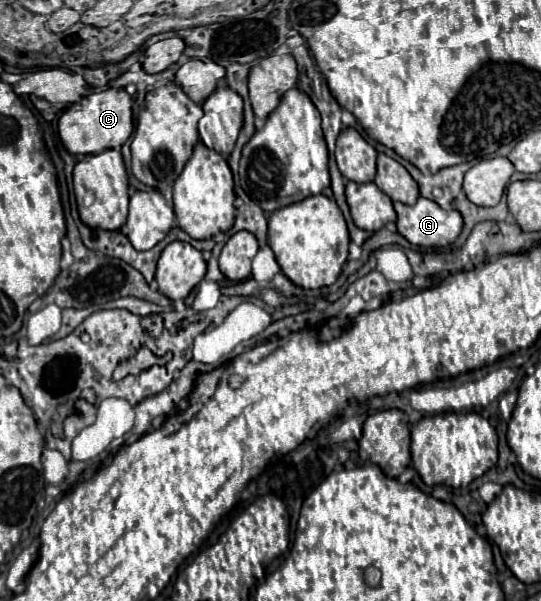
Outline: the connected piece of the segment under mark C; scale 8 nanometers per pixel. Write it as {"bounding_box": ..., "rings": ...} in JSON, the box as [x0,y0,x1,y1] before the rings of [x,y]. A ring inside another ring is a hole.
{"bounding_box":[59,88,133,156],"rings":[[[107,88],[101,92],[95,92],[87,98],[81,98],[71,108],[67,108],[59,118],[59,136],[65,144],[65,148],[75,156],[85,154],[99,154],[99,150],[121,150],[123,142],[133,132],[133,100],[123,88]]]}

